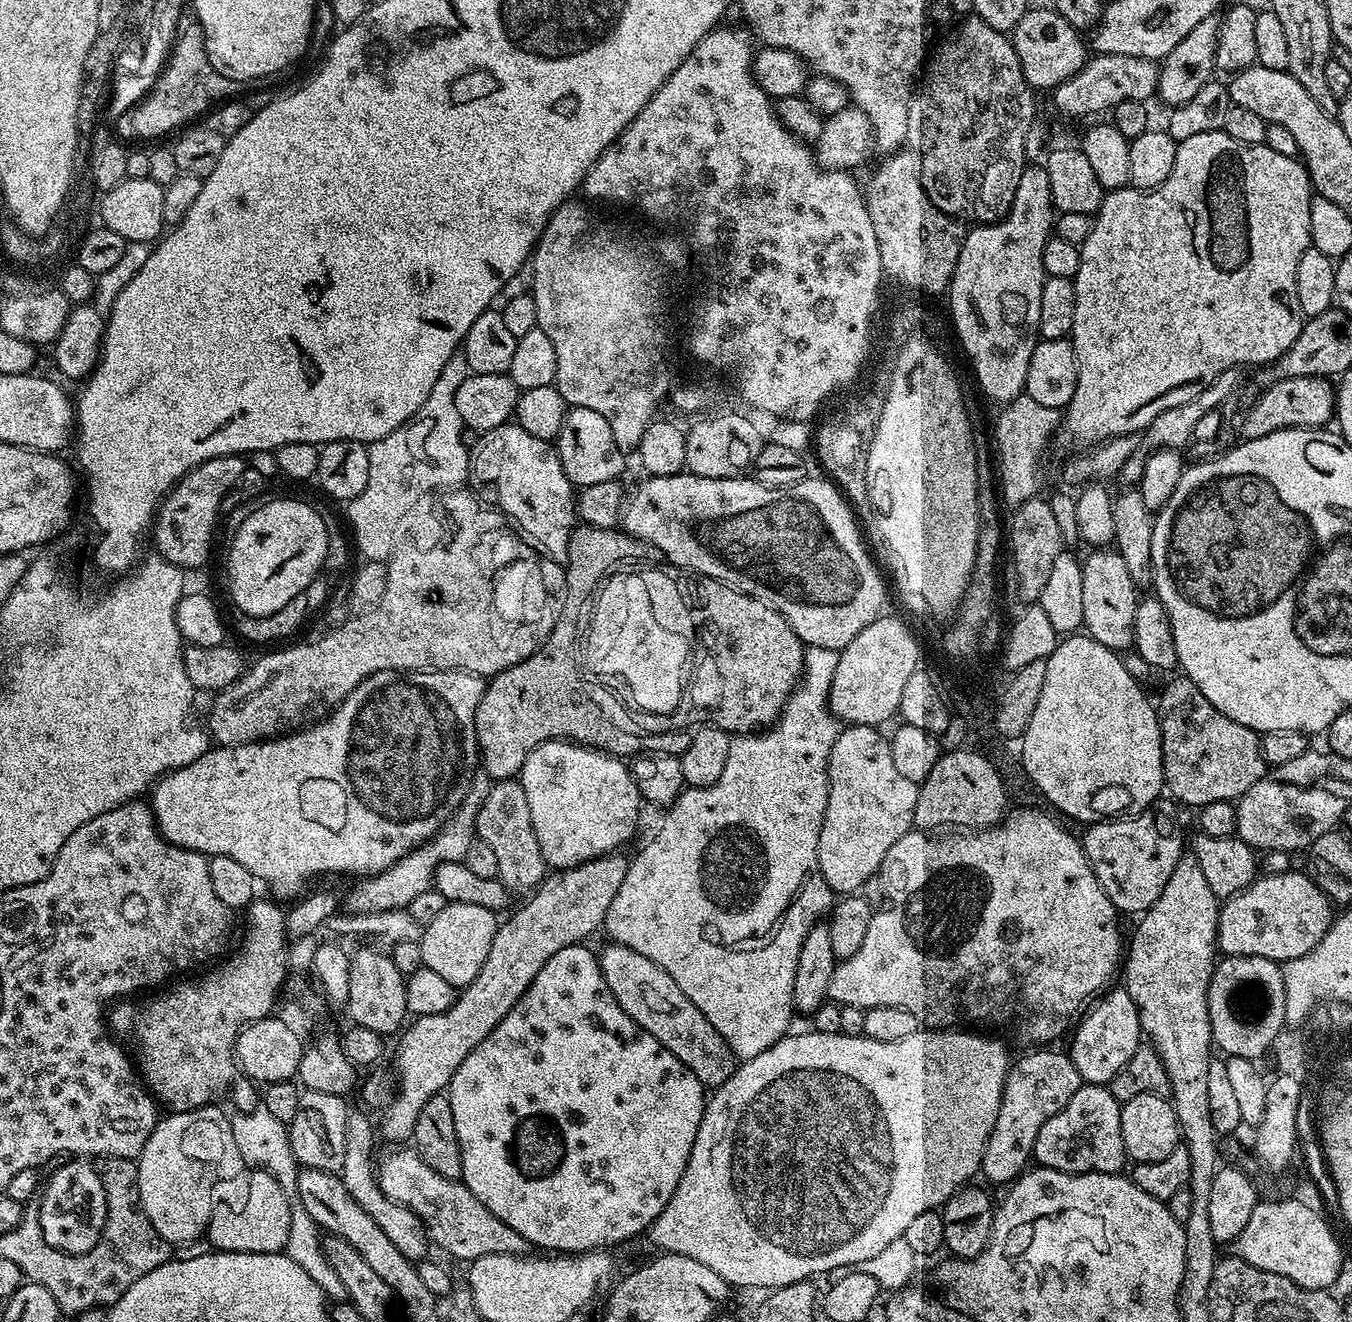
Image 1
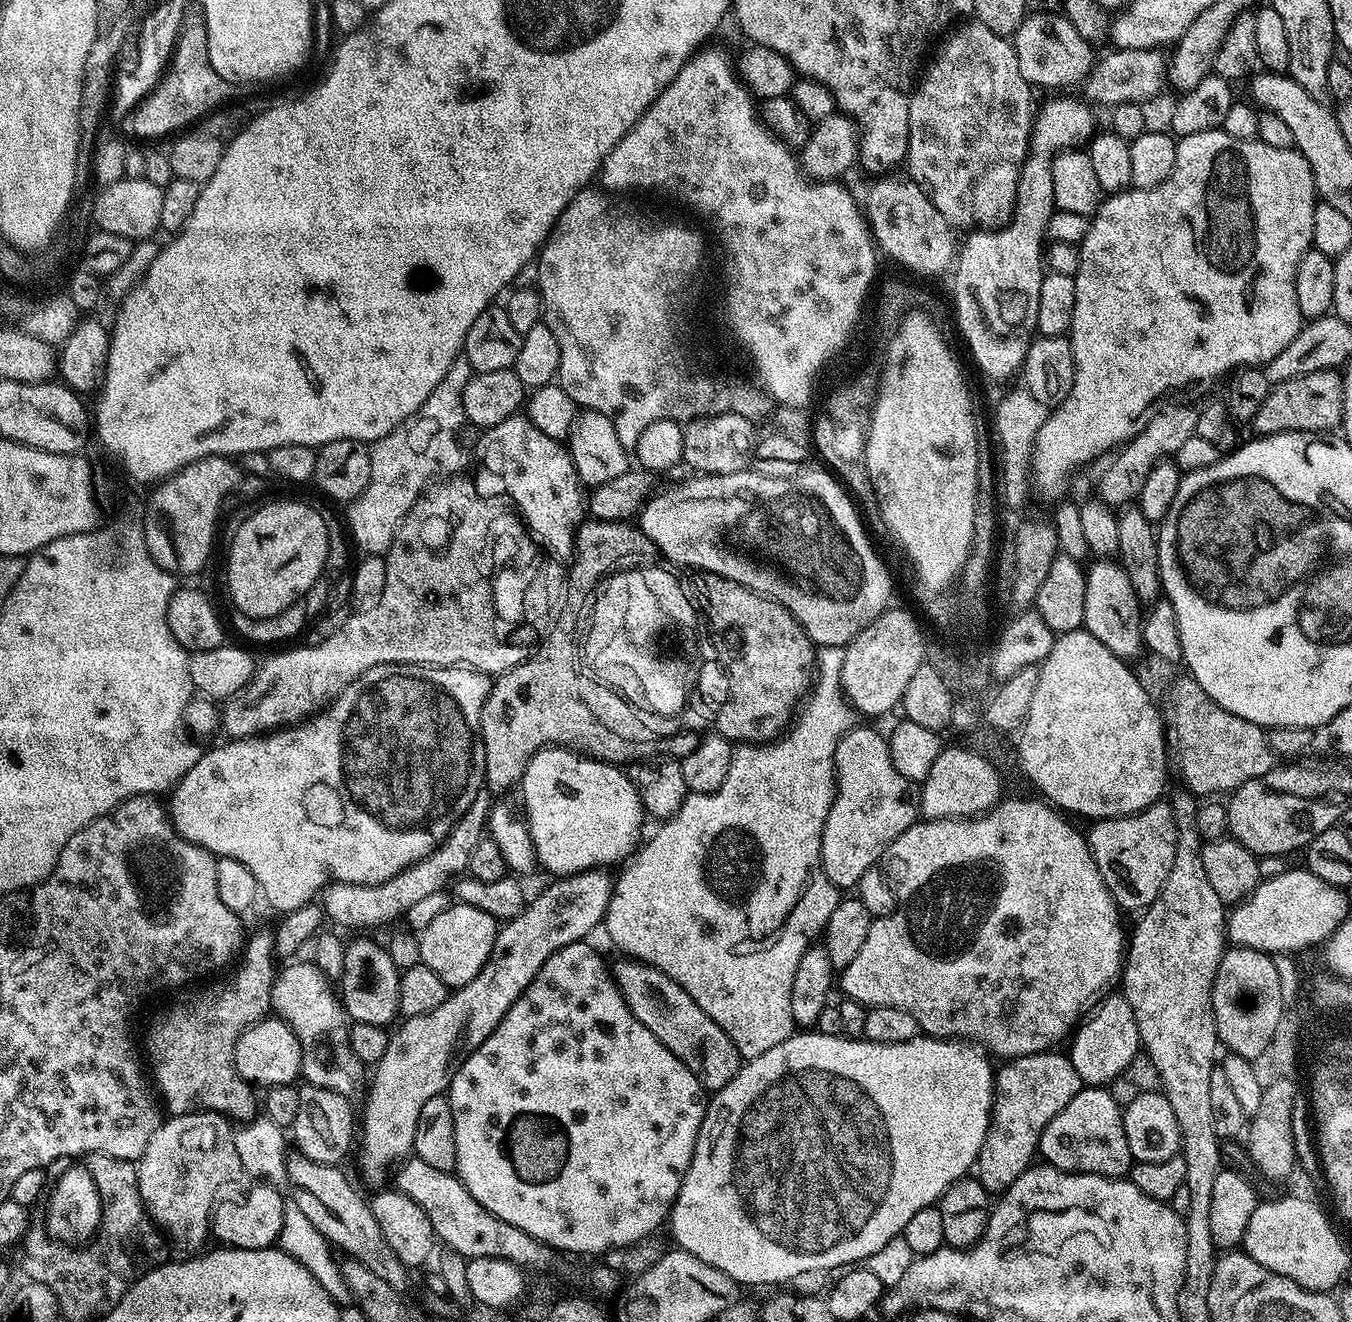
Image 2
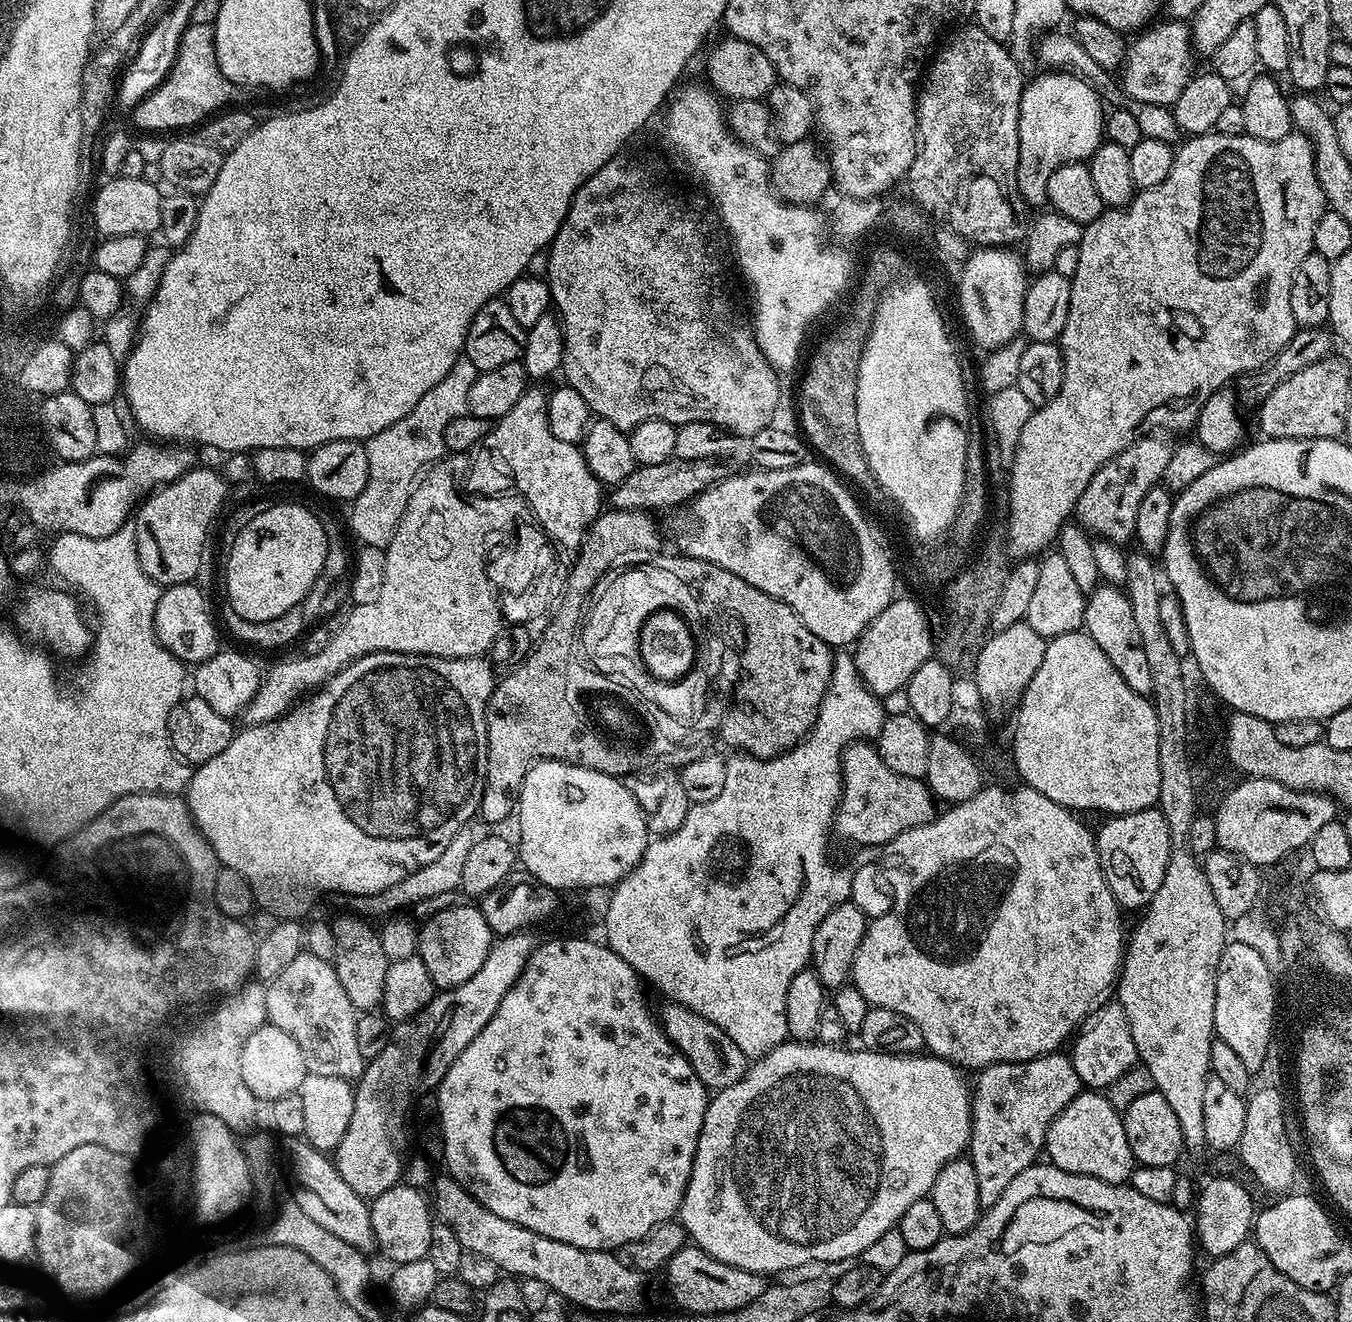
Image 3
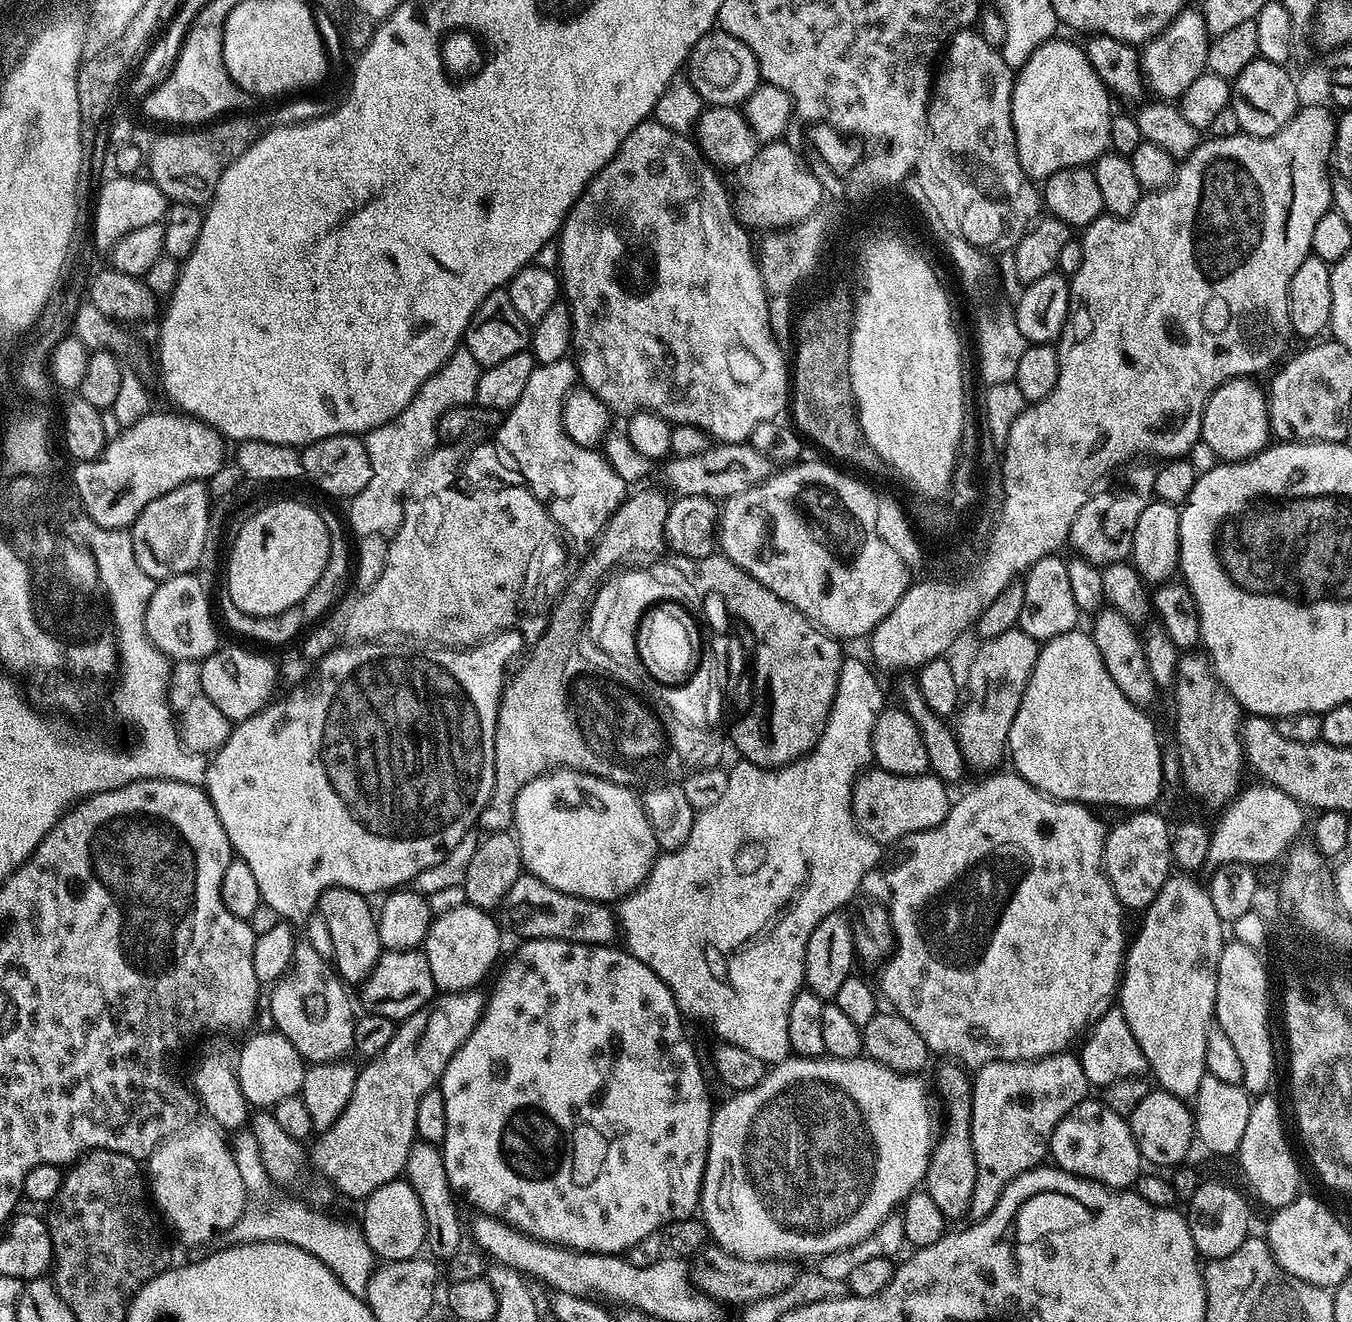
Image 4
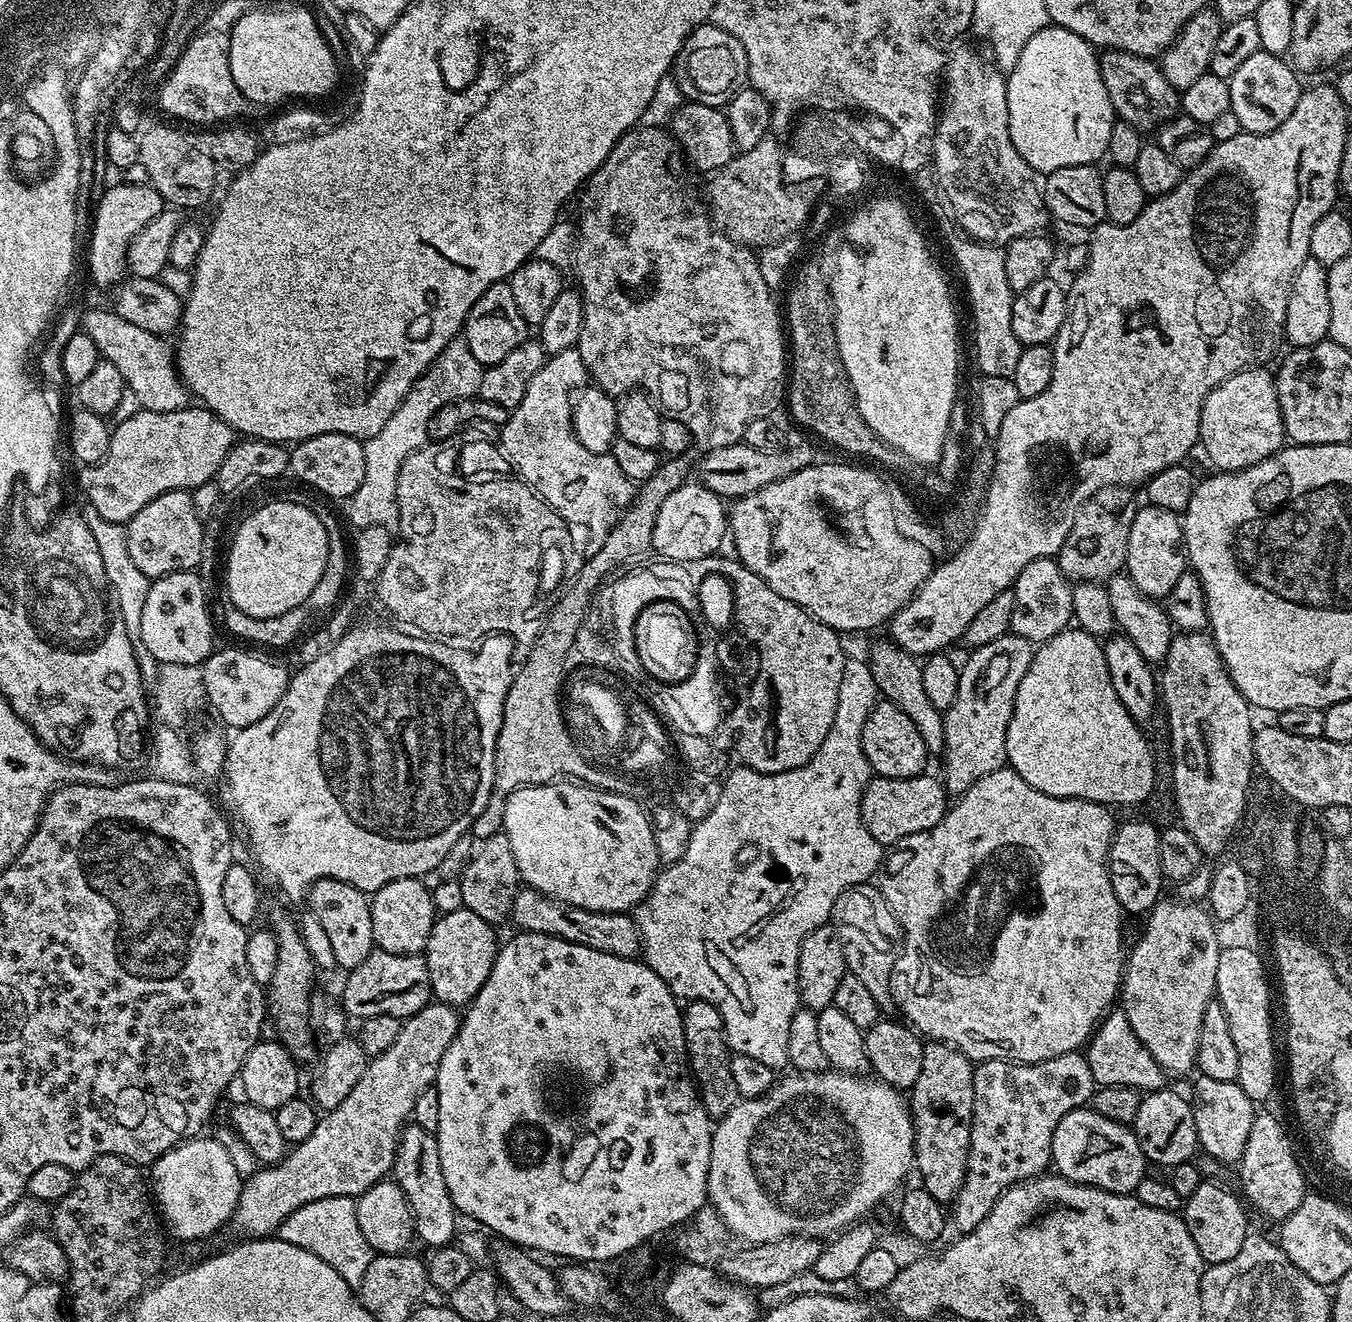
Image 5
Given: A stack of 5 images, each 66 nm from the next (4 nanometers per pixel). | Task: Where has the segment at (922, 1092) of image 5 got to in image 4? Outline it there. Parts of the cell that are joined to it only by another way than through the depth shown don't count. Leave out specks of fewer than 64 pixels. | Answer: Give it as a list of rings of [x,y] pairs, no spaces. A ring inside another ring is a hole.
[[[944,1062],[940,1069],[936,1072],[936,1088],[934,1084],[934,1092],[940,1095],[940,1100],[944,1103],[944,1133],[939,1133],[938,1139],[933,1143],[932,1146],[932,1157],[930,1158],[930,1162],[928,1163],[928,1169],[926,1170],[926,1174],[924,1175],[923,1187],[930,1194],[930,1198],[934,1198],[934,1203],[938,1205],[938,1210],[942,1210],[942,1214],[944,1215],[945,1221],[952,1222],[952,1220],[960,1220],[965,1219],[968,1216],[968,1207],[970,1206],[970,1198],[974,1194],[974,1178],[976,1177],[976,1159],[974,1158],[974,1146],[972,1145],[972,1082],[969,1076],[969,1073],[965,1071],[961,1065],[955,1062]]]

